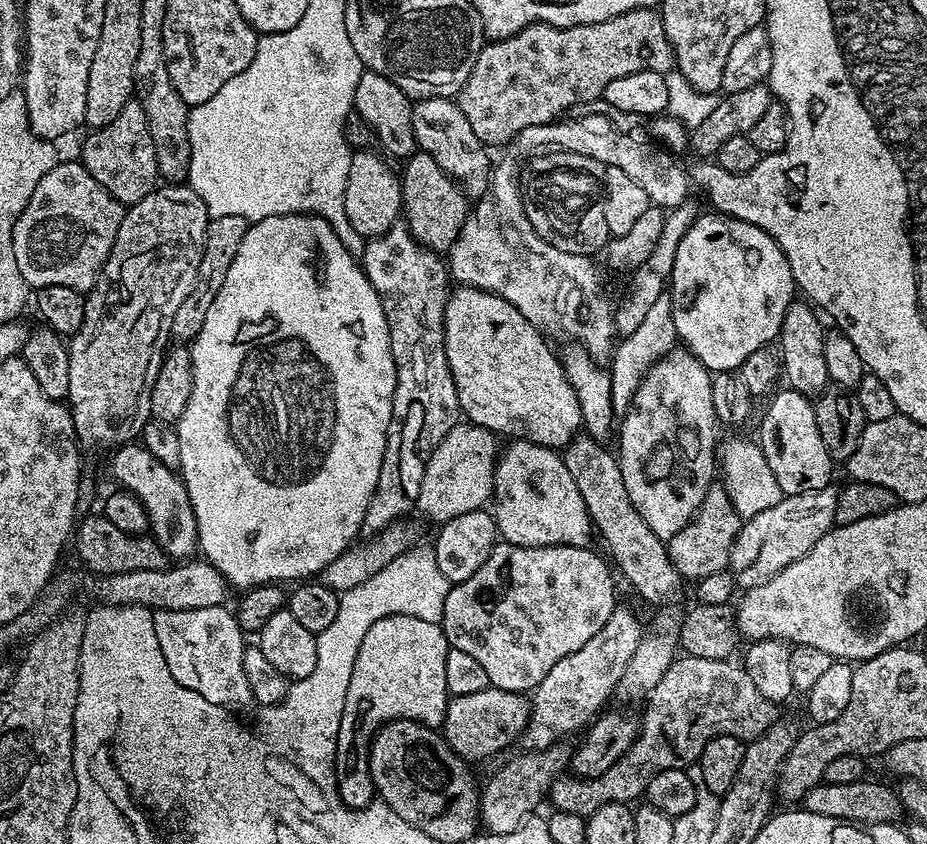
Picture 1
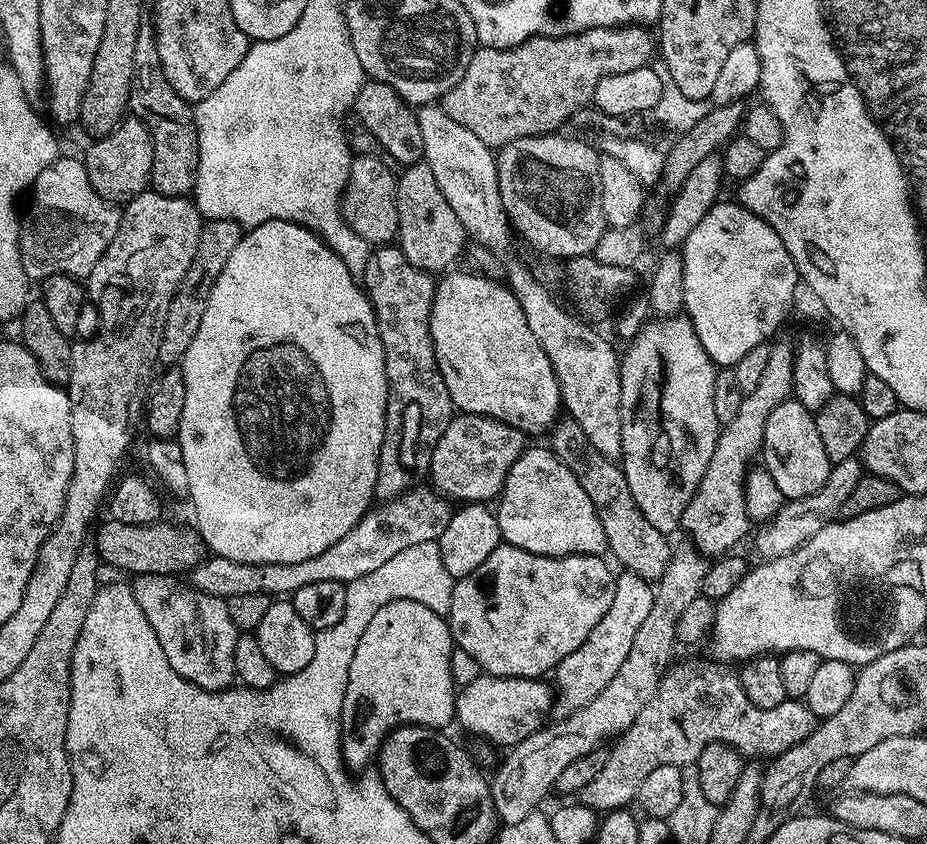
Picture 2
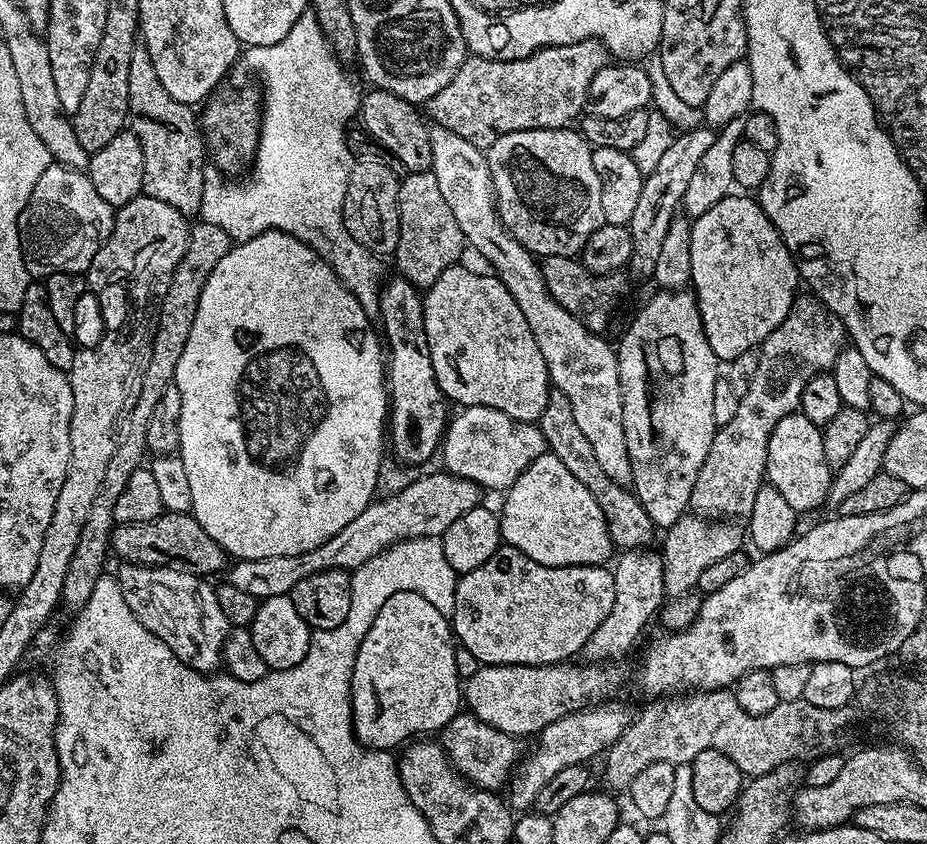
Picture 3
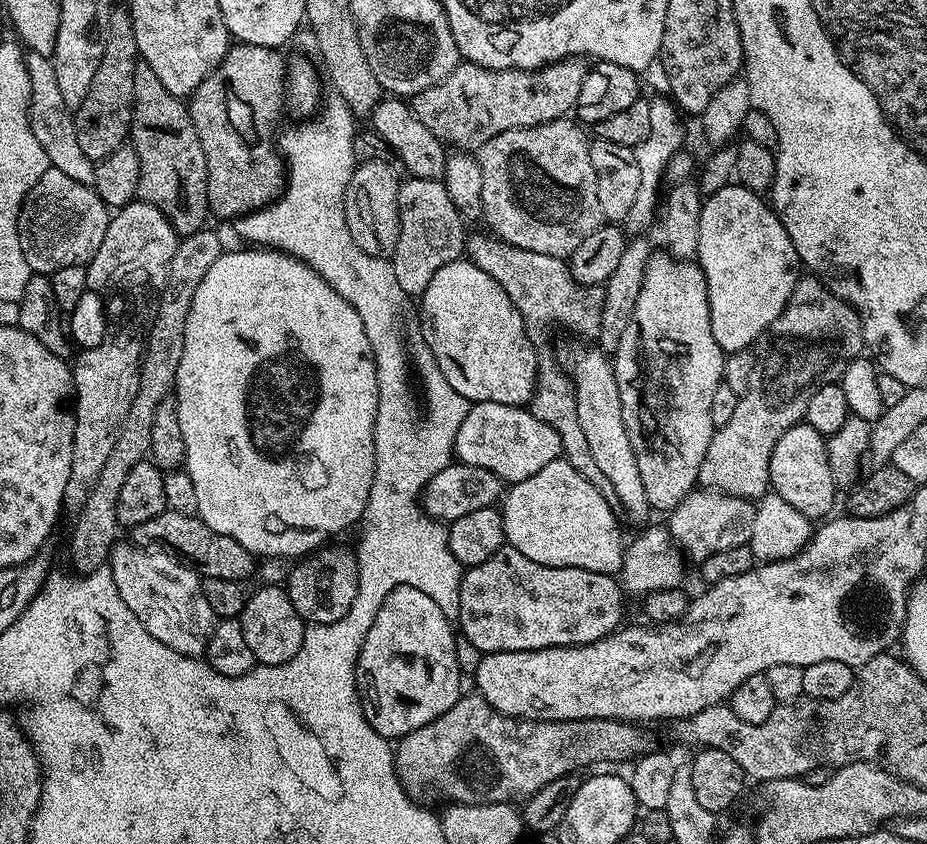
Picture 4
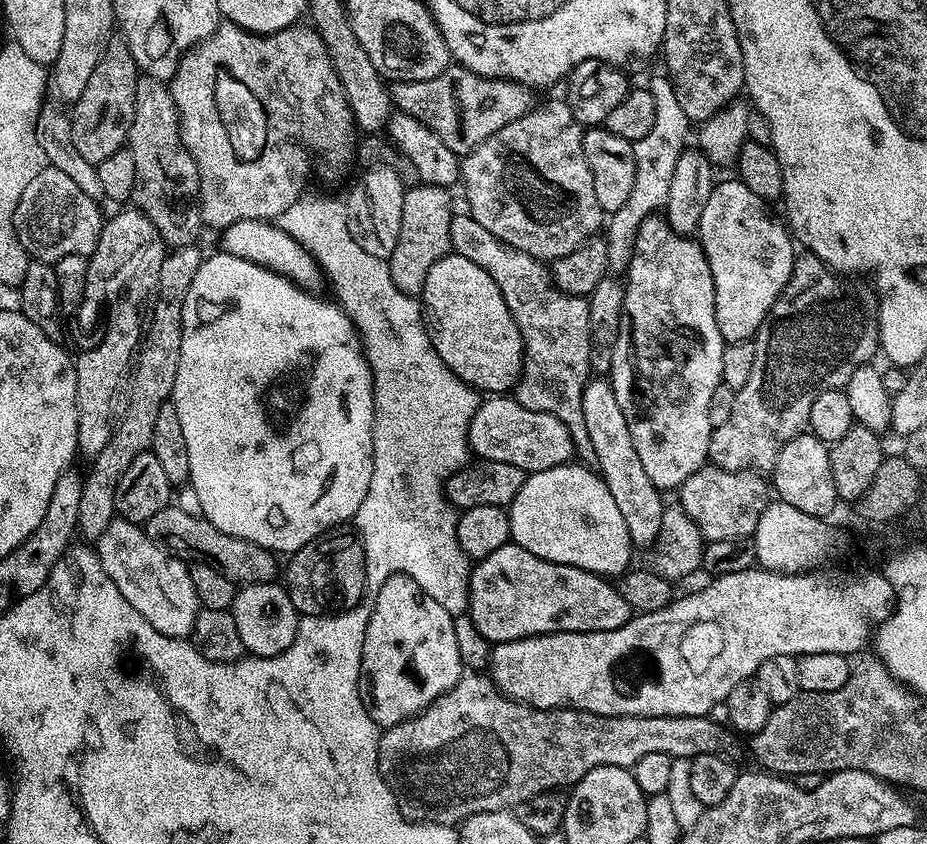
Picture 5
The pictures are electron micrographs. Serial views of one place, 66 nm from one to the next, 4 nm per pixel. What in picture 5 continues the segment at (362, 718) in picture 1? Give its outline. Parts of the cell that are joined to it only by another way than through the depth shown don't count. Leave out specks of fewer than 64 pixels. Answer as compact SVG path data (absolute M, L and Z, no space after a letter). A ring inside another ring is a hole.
M391 576L376 591L362 646L360 697L381 729L417 716L460 680L462 665L454 618L414 578Z

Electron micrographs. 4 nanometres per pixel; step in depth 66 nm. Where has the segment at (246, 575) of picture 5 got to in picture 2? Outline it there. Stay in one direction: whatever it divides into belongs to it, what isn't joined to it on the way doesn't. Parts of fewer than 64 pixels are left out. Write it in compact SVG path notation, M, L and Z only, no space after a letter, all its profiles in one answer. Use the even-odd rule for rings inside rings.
M111 518L94 532L94 547L101 561L120 572L132 572L138 576L170 576L176 572L191 573L206 559L204 540L195 527L179 528L176 524L157 522L146 526L130 526L126 522L118 522Z

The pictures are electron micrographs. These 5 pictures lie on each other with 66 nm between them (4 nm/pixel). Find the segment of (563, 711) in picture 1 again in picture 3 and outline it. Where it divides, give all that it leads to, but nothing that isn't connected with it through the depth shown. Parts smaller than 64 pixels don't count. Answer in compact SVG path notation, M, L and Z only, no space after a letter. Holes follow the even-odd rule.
M624 550L615 561L616 568L612 572L614 578L614 606L610 606L610 614L602 618L602 626L594 630L594 634L584 643L583 655L589 661L600 662L605 658L620 658L632 648L632 643L644 632L648 623L660 611L660 605L666 599L664 591L664 561L659 551Z

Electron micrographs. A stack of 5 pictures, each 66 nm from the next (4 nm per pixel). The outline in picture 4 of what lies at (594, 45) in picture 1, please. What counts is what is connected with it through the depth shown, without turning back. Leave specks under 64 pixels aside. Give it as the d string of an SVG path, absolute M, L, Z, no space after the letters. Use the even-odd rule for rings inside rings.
M568 56L565 60L547 64L545 68L536 68L533 72L521 68L483 68L477 64L461 62L454 70L450 70L450 74L446 74L446 78L442 78L442 82L426 86L426 90L411 97L410 103L414 114L418 114L419 120L430 129L430 134L443 140L445 145L456 150L478 150L490 142L490 138L506 130L529 128L535 124L565 119L575 109L578 94L582 91L582 78L586 78L589 67L589 61L578 56Z

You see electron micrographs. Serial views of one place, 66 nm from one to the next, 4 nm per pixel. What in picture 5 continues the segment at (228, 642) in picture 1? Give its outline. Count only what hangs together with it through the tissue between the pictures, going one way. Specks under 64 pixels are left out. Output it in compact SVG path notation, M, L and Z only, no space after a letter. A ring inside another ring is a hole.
M119 518L112 520L110 526L100 535L96 541L96 553L99 561L102 562L102 570L110 574L110 582L118 586L122 598L150 622L162 634L177 638L188 638L192 635L192 627L196 621L197 614L202 611L198 594L194 594L194 582L190 582L188 573L189 565L179 556L173 556L167 548L161 548L145 534L143 527L129 520Z

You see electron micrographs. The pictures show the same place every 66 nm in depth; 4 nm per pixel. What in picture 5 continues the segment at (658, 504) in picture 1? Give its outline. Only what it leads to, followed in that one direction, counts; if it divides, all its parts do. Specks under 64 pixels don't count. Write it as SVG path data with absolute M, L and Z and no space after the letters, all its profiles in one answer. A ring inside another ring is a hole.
M653 214L642 222L638 230L636 245L633 246L633 256L630 258L624 287L624 309L622 322L618 330L618 342L614 342L612 351L612 370L610 383L614 390L614 398L618 398L618 406L622 406L622 414L626 414L626 426L630 426L630 439L634 442L634 450L638 450L638 459L646 469L650 482L661 490L679 489L680 485L690 478L698 469L709 463L708 447L712 437L712 423L710 422L710 397L722 382L722 354L724 353L724 339L718 330L718 318L714 314L714 278L710 274L710 266L706 254L702 250L699 239L692 236L680 236L668 224L663 215Z

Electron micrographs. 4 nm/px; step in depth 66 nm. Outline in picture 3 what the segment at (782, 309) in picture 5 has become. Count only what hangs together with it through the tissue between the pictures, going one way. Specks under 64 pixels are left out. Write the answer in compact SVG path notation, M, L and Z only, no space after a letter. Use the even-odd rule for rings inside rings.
M801 295L792 301L792 309L783 322L761 342L758 371L750 382L750 390L740 396L734 419L726 422L726 426L717 428L714 442L710 442L710 454L706 454L702 470L698 470L698 478L694 482L688 503L689 509L701 518L746 518L750 515L754 510L754 498L758 490L766 484L768 439L774 426L778 426L778 422L782 422L786 414L799 409L806 382L819 372L827 372L835 366L838 354L846 347L846 329L842 321L825 304L821 304L815 295L807 295Z

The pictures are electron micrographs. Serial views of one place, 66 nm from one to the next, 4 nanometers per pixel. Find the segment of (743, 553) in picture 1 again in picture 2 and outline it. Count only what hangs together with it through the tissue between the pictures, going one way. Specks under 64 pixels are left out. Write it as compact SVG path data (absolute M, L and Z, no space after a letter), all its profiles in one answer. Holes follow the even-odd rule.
M851 456L832 465L826 482L822 482L822 486L817 492L806 498L781 503L776 515L763 526L757 527L760 529L756 532L756 552L760 558L773 560L782 554L790 554L794 550L798 550L798 546L802 546L810 538L814 538L814 534L818 534L818 530L822 530L822 526L831 524L840 516L842 505L846 503L847 496L854 491L854 486L858 486L861 475L861 461L856 456Z

